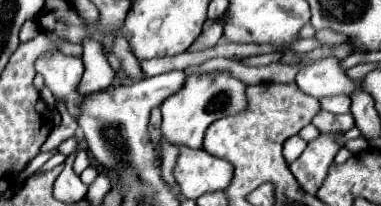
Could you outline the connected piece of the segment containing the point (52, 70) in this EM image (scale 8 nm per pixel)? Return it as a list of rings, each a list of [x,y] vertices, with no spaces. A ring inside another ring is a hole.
[[[60,51],[46,53],[36,61],[36,71],[44,75],[44,81],[46,81],[48,89],[52,91],[56,111],[60,105],[64,105],[68,109],[68,113],[74,119],[78,119],[80,101],[84,97],[88,97],[88,95],[80,95],[80,91],[78,91],[80,75],[84,71],[82,59],[62,55]]]

